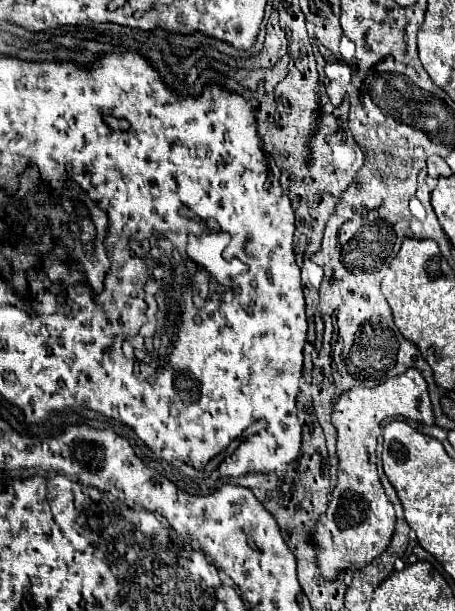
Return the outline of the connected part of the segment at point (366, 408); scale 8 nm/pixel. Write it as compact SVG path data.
M407 369L407 373L387 379L373 389L351 387L333 407L331 421L337 427L339 481L331 493L327 513L313 531L313 541L319 549L317 561L327 579L333 579L341 569L349 573L361 569L391 543L397 517L377 471L377 435L381 421L387 417L405 417L423 425L435 425L427 381L419 369Z

